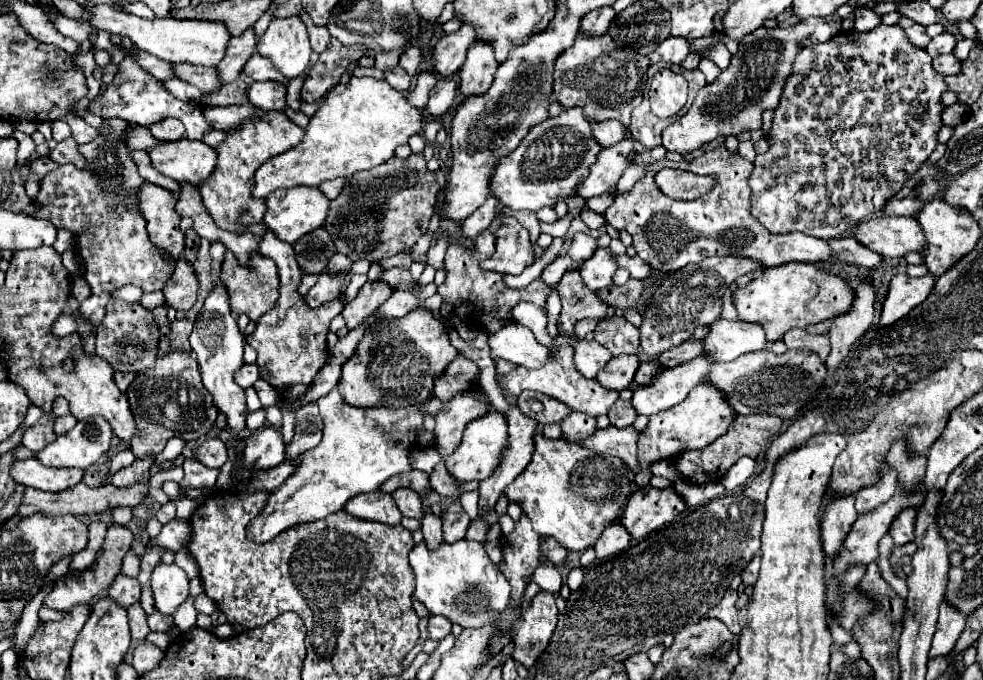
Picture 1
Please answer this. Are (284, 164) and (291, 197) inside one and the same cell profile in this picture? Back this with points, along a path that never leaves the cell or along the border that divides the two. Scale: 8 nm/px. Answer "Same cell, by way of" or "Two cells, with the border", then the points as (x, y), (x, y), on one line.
Two cells, with the border (266, 199), (266, 196), (269, 196), (273, 191), (278, 191), (279, 189), (295, 188), (298, 186), (318, 187)

